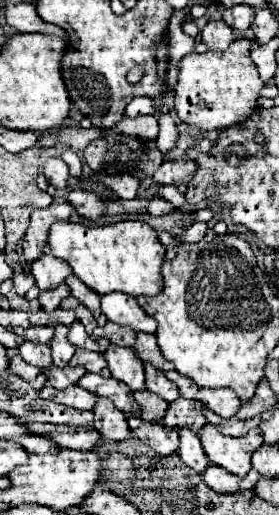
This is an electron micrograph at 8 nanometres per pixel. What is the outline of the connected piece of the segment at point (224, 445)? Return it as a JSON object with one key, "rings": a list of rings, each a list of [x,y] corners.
{"rings":[[[205,424],[199,430],[199,438],[209,460],[237,476],[247,476],[251,468],[251,454],[263,444],[259,428],[251,428],[247,436],[231,438],[221,434],[213,424]]]}

